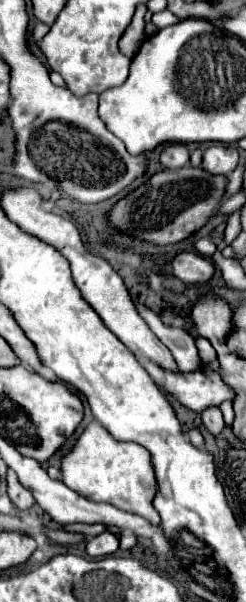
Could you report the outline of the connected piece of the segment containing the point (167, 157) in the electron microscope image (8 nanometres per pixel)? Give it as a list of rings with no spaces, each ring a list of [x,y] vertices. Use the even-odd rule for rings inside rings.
[[[168,144],[166,150],[160,156],[160,162],[166,168],[184,168],[190,160],[190,152],[186,148],[186,144]]]

